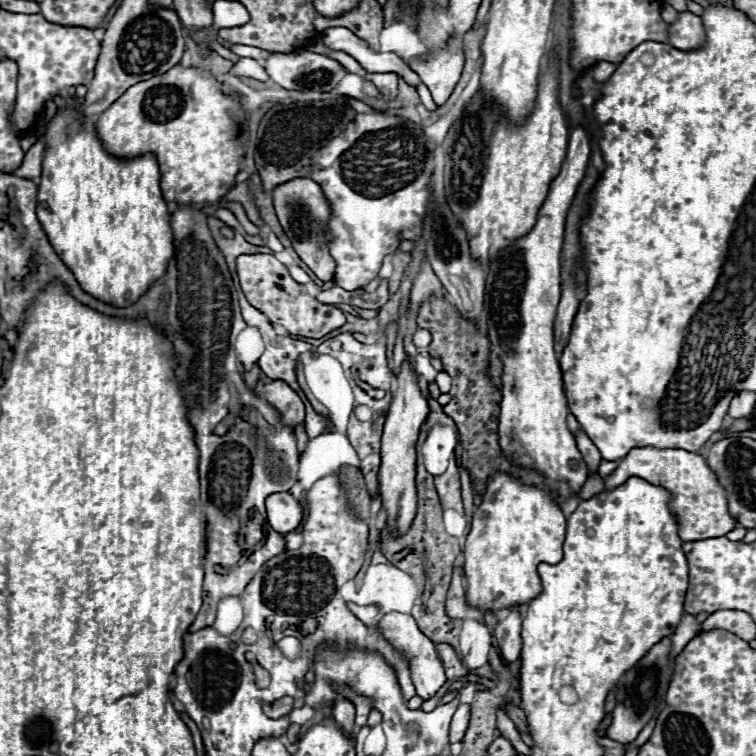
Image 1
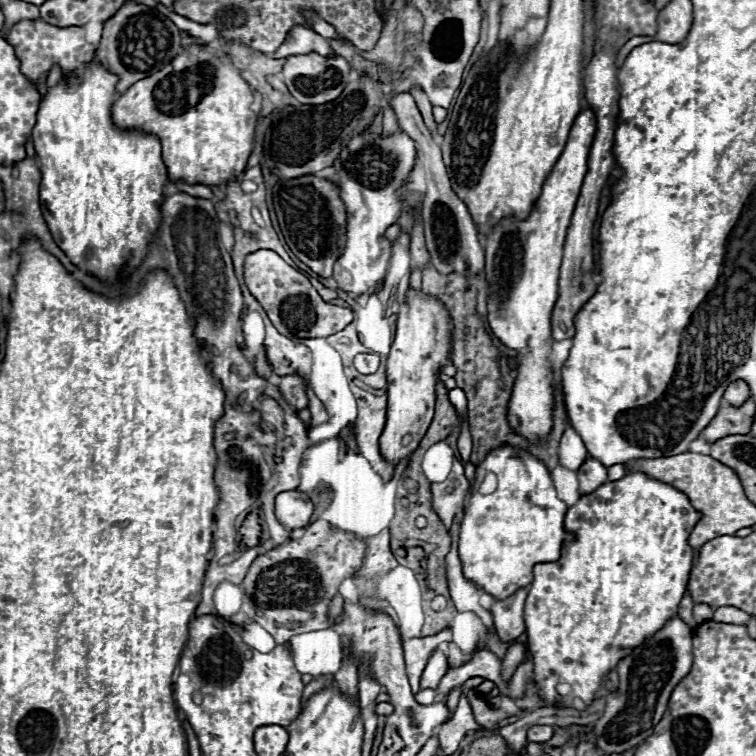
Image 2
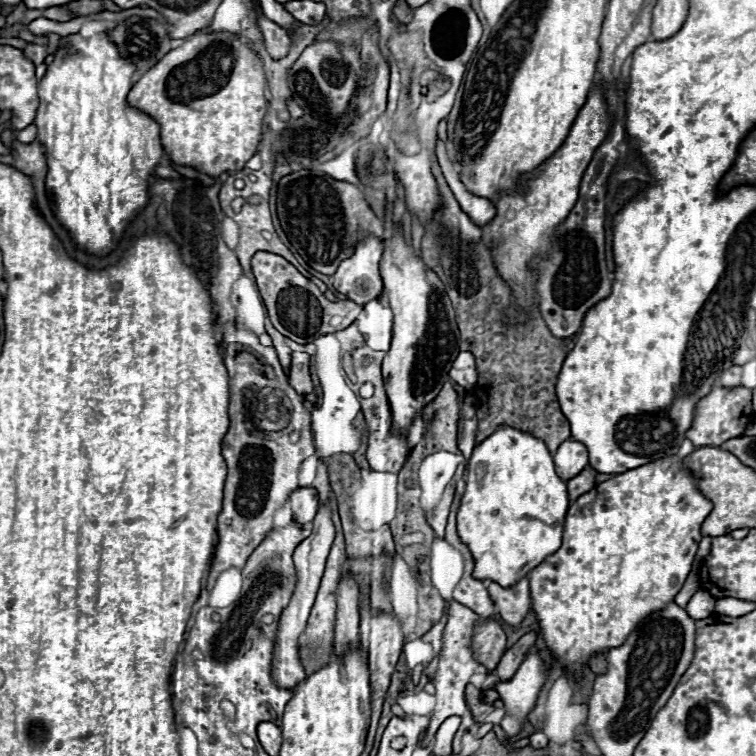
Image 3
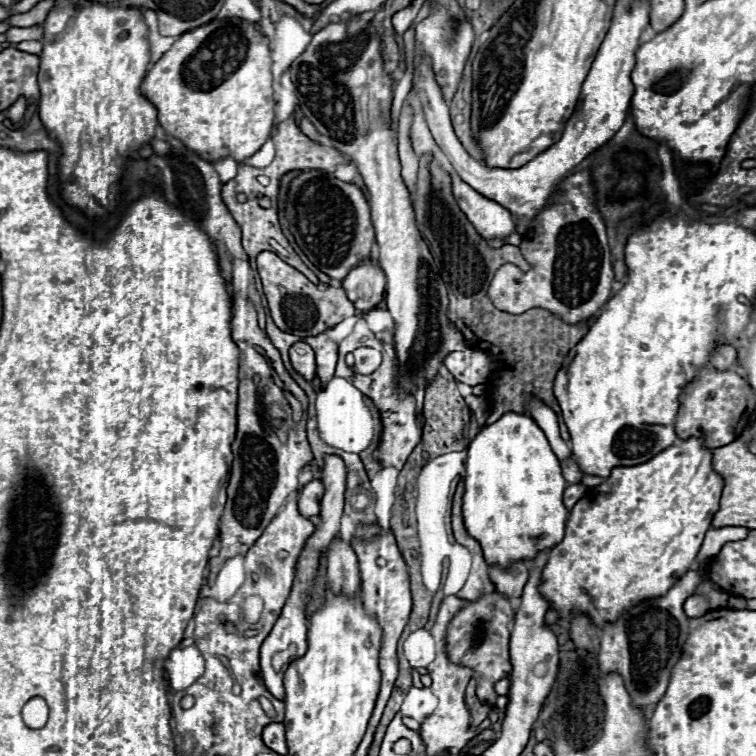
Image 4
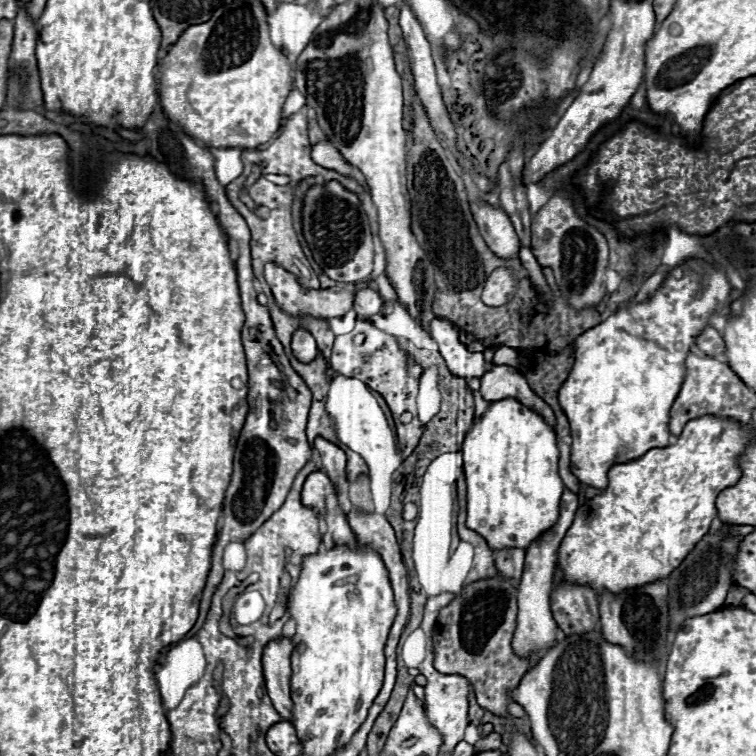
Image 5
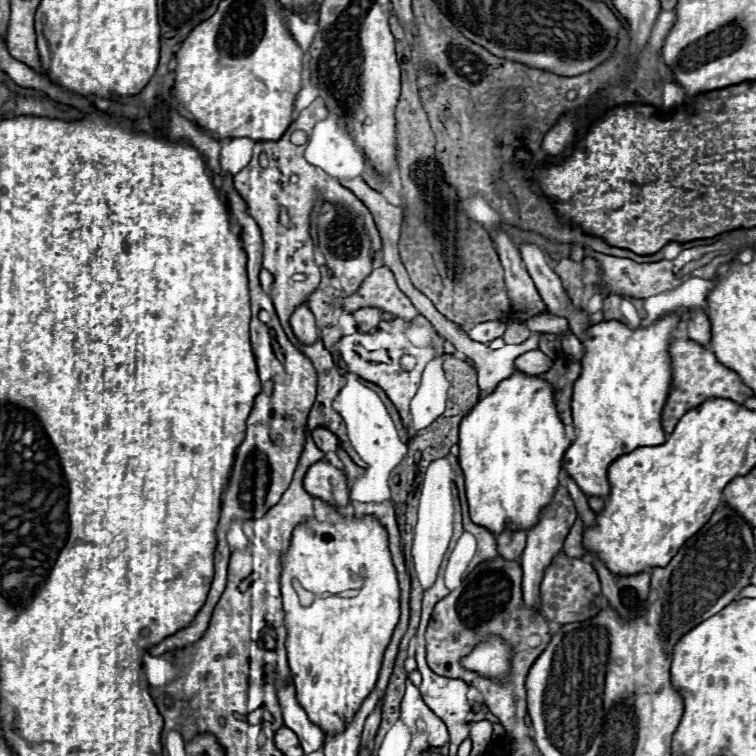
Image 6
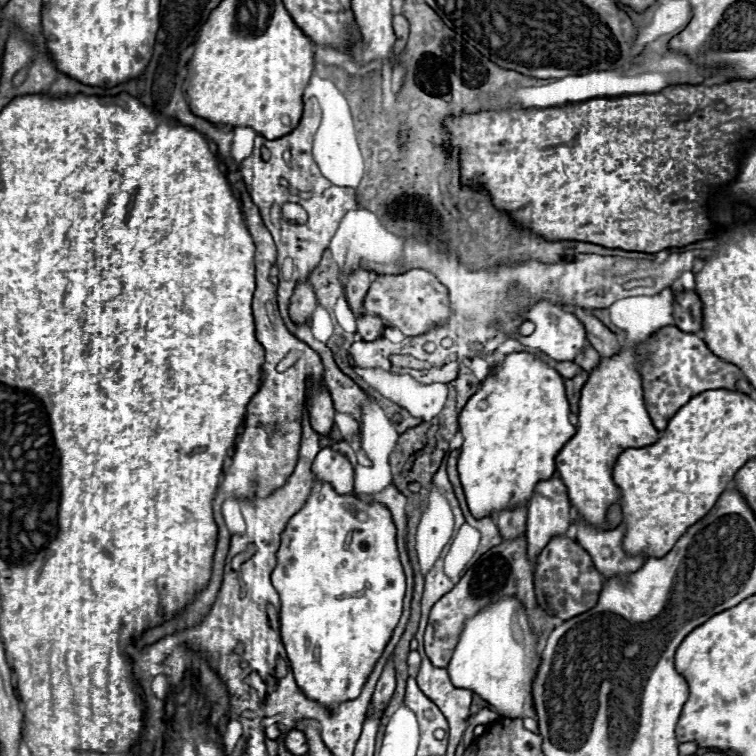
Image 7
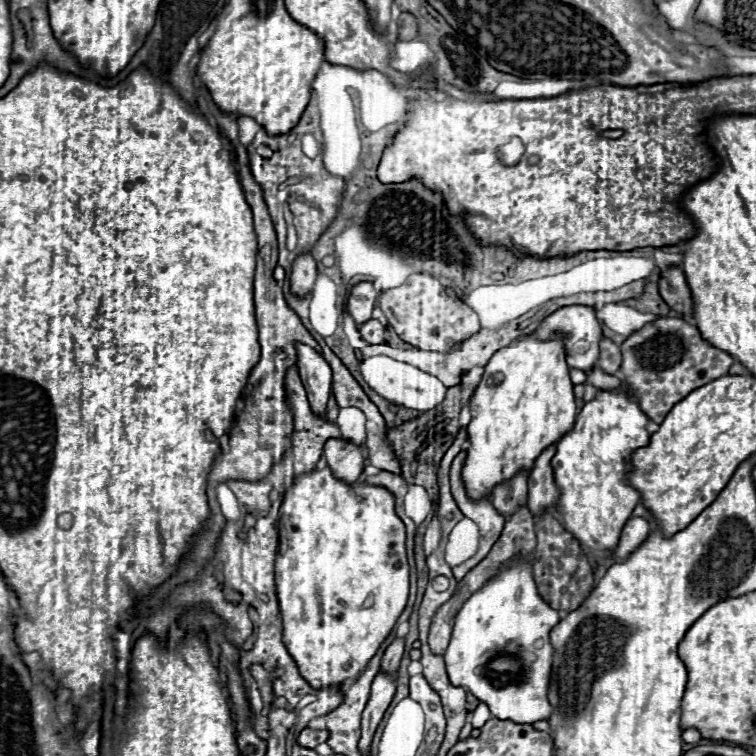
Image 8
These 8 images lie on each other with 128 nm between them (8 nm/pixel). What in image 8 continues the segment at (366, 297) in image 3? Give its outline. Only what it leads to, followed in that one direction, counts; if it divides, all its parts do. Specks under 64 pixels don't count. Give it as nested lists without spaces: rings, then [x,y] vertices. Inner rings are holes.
[[[368,320],[360,326],[360,334],[368,344],[384,344],[384,326],[378,320]]]

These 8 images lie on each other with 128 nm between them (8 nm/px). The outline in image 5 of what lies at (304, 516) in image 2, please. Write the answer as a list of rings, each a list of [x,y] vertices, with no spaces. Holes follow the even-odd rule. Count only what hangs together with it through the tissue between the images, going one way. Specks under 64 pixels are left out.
[[[316,470],[306,478],[304,488],[302,488],[302,504],[304,506],[318,508],[320,512],[326,512],[328,498],[332,498],[332,496],[336,500],[336,490],[334,490],[332,480],[324,472]]]

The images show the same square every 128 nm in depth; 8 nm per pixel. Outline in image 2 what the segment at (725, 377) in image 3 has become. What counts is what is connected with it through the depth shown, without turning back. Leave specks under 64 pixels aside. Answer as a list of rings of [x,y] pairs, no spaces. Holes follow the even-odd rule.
[[[734,380],[734,384],[728,384],[724,392],[724,400],[732,406],[740,406],[746,398],[750,398],[750,388],[744,380]]]

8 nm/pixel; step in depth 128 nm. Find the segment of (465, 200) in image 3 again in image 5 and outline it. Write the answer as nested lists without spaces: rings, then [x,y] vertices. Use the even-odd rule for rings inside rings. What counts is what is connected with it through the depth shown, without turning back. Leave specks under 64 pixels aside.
[[[470,204],[470,210],[482,232],[482,238],[486,240],[486,244],[490,244],[490,250],[504,260],[518,258],[520,242],[510,224],[510,218],[500,208],[490,204],[484,204],[484,206]]]

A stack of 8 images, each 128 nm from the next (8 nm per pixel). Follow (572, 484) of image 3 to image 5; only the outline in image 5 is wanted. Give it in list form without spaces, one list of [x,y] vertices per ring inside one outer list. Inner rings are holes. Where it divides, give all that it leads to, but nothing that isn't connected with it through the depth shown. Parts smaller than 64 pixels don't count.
[[[564,490],[562,494],[562,502],[560,502],[560,516],[558,522],[542,532],[528,548],[526,548],[526,562],[524,562],[524,574],[522,580],[518,584],[518,626],[514,632],[514,640],[512,640],[512,648],[518,656],[526,656],[532,658],[532,662],[536,662],[540,656],[538,652],[552,646],[556,642],[556,622],[552,618],[550,612],[550,590],[554,584],[554,570],[556,570],[556,560],[558,560],[558,548],[564,540],[566,530],[570,528],[574,514],[578,508],[578,496],[570,490]]]

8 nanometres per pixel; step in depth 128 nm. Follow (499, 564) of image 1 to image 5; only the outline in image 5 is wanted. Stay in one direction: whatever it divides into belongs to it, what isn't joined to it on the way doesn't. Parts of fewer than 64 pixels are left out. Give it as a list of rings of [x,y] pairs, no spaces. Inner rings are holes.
[[[514,398],[490,402],[486,412],[478,416],[462,442],[464,454],[464,476],[468,486],[468,520],[466,526],[486,538],[492,550],[498,548],[528,548],[534,538],[554,526],[558,520],[560,496],[564,484],[558,476],[558,440],[544,416],[530,406],[520,404]]]

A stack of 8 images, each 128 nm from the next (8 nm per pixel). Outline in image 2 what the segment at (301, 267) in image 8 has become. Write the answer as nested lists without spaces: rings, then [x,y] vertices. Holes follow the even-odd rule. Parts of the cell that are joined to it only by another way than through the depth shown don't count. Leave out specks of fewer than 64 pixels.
[[[290,374],[290,376],[282,376],[278,382],[280,392],[284,394],[286,402],[294,408],[294,410],[302,410],[308,406],[308,396],[306,396],[306,384],[304,378],[298,374]]]

